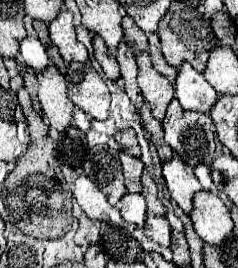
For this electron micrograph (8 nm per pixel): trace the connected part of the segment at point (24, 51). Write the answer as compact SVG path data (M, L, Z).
M25 24L25 26L27 26L27 36L21 40L19 56L21 56L21 62L25 62L27 66L31 66L37 72L37 70L43 70L45 66L49 66L51 60L45 52L45 46L37 38L37 32L31 28L31 24Z

